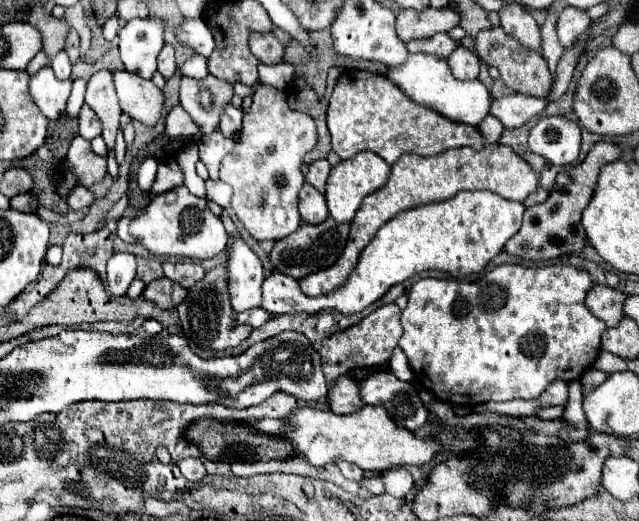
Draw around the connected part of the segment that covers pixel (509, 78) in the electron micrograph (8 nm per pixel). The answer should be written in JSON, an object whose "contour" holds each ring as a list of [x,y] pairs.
{"contour":[[[492,27],[492,29],[486,29],[486,31],[478,33],[478,37],[476,37],[476,51],[478,51],[478,57],[486,65],[498,67],[502,81],[512,91],[522,93],[522,95],[532,95],[532,97],[544,97],[544,95],[548,95],[548,91],[552,87],[552,75],[550,75],[548,65],[542,59],[542,55],[536,53],[536,51],[530,51],[530,49],[522,47],[514,37],[506,37],[506,33],[502,31],[502,27]]]}

